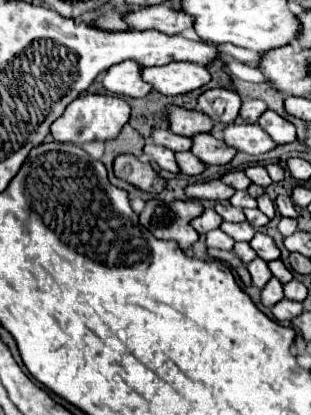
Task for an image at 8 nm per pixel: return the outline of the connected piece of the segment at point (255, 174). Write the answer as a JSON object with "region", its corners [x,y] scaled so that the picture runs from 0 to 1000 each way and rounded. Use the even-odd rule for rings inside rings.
{"region":[[[801,400],[801,405],[788,405],[788,419],[807,429],[814,443],[833,443],[833,448],[852,448],[852,453],[878,439],[846,400]]]}

